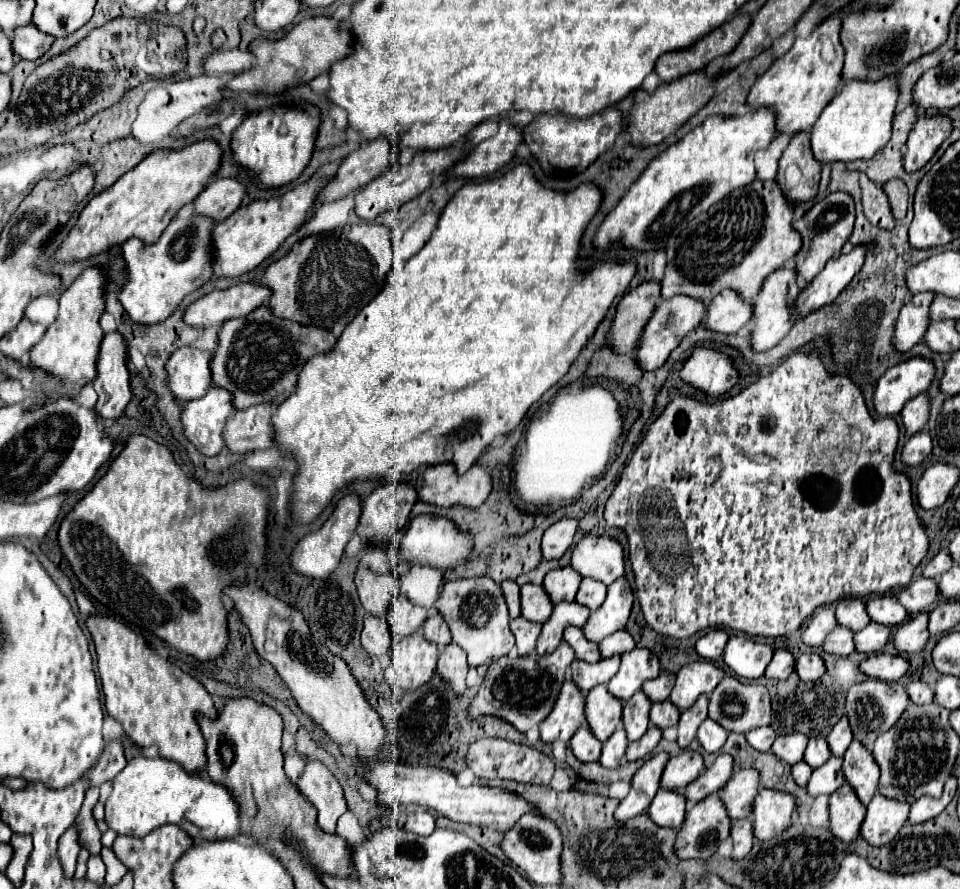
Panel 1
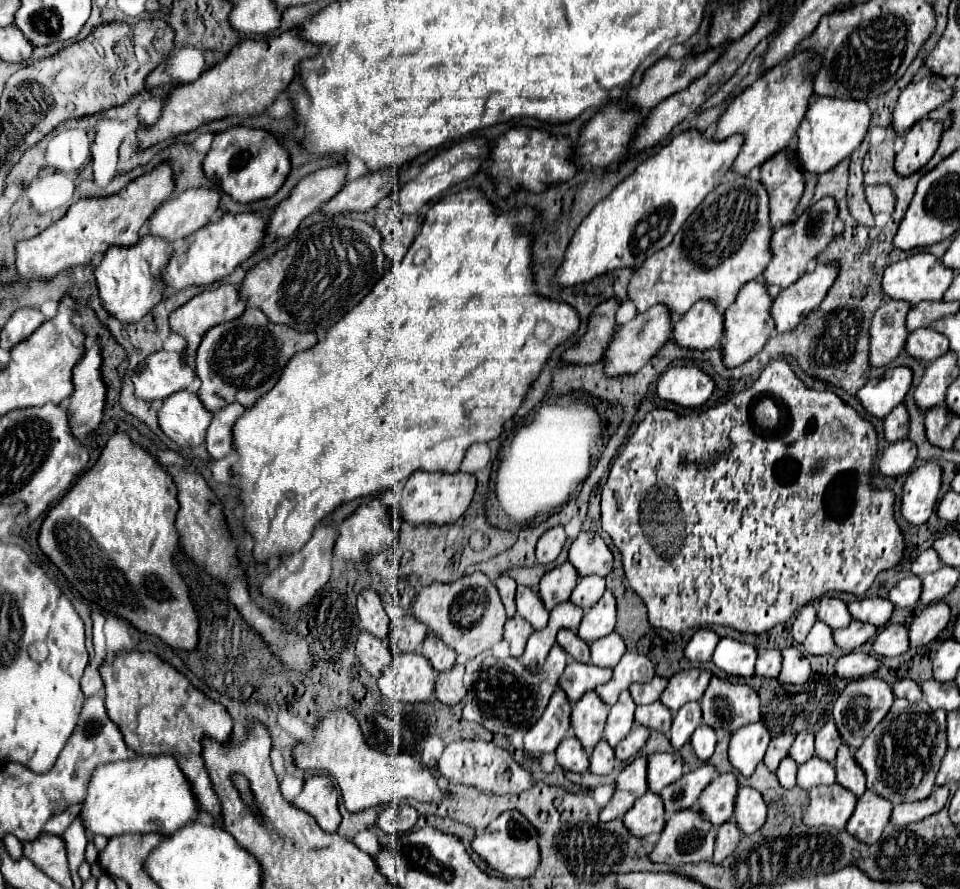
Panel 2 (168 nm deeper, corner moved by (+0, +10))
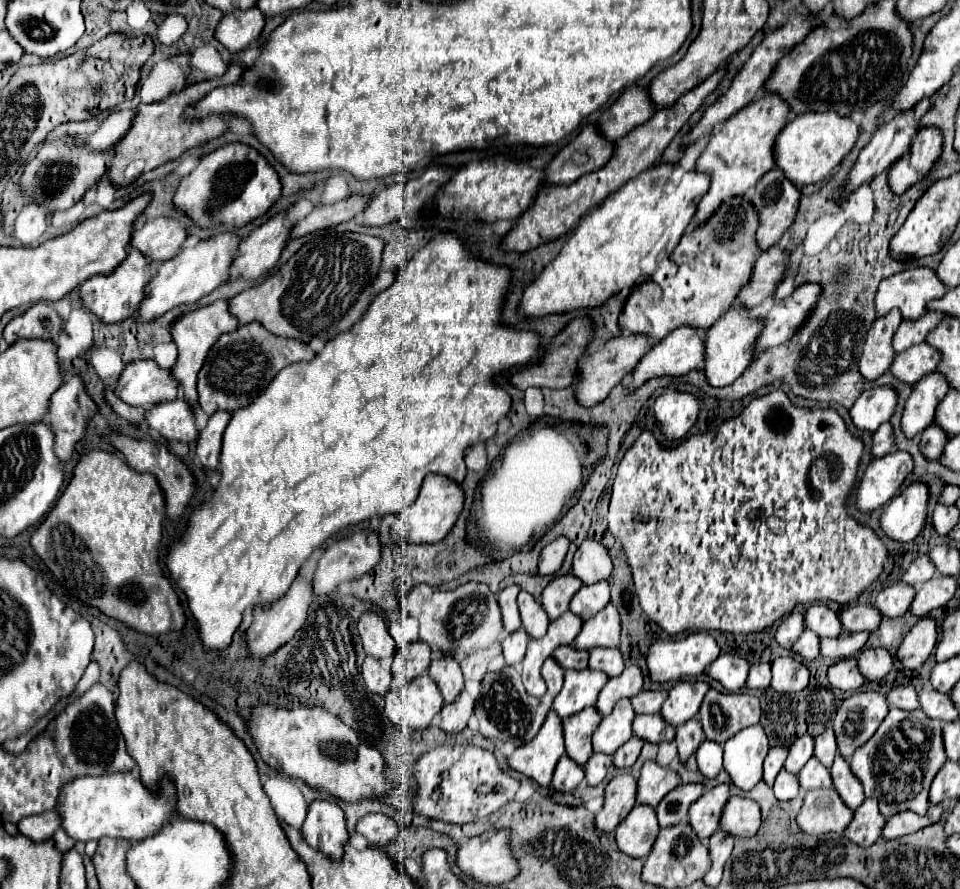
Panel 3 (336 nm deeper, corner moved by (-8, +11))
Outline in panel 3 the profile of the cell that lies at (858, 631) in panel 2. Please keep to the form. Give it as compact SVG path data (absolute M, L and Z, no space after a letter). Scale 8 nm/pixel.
M842 633L838 639L822 639L820 641L820 657L830 659L848 659L856 655L868 639L870 633Z

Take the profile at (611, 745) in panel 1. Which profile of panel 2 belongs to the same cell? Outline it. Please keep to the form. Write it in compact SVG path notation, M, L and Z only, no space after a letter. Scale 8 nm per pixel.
M600 740L590 754L590 770L594 774L610 774L614 770L616 758L614 758L614 748L608 746L608 742Z

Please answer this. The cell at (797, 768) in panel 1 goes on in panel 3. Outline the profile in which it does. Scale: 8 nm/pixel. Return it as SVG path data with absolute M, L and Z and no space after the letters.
M782 769L782 771L778 773L778 777L776 777L772 789L774 789L774 795L776 795L778 801L792 801L792 799L796 799L800 787L798 787L796 775L786 773L786 771Z

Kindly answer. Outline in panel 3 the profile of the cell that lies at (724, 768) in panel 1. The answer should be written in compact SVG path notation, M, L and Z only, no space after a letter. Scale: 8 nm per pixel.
M688 783L688 785L678 785L672 789L656 807L658 815L658 825L660 827L672 827L678 823L684 823L688 819L688 809L690 805L702 795L704 787L700 783Z

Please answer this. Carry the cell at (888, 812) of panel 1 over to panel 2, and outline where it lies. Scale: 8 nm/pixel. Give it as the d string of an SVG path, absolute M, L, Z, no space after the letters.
M866 790L866 794L858 798L856 810L848 820L846 830L852 836L860 838L862 842L872 844L880 838L880 834L888 826L892 818L892 810L894 810L892 802L888 802L886 798L878 798L878 794L872 794L870 790Z

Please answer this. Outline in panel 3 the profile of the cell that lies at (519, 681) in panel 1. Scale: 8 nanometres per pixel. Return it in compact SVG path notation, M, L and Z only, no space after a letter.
M548 657L548 661L544 661L542 667L542 677L546 681L546 695L536 699L530 697L524 687L522 687L522 679L520 673L514 667L504 667L500 673L488 673L482 681L482 695L476 703L476 719L480 723L480 733L486 739L496 739L500 743L514 743L516 747L532 741L538 733L538 729L542 727L554 697L560 693L562 689L562 681L564 681L564 669L560 669L560 665L556 665L556 661L552 657Z

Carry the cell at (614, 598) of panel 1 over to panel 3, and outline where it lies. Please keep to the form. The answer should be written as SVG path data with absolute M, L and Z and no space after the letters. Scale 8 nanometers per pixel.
M608 603L598 615L582 625L582 631L574 639L574 649L594 649L594 647L618 647L620 639L620 615L612 603Z

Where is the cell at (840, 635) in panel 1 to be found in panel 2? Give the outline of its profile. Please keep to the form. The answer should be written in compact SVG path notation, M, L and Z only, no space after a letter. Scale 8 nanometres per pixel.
M818 620L802 644L810 654L830 654L832 650L836 650L832 632L834 630L828 630L828 626L824 626L824 622Z

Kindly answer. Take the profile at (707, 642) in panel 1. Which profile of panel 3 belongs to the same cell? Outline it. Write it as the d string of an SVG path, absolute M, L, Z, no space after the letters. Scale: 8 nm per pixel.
M692 633L684 639L664 639L654 641L646 653L646 667L648 675L654 683L666 683L666 681L680 681L684 677L698 677L704 673L704 669L720 655L720 647L716 645L714 637L708 633Z

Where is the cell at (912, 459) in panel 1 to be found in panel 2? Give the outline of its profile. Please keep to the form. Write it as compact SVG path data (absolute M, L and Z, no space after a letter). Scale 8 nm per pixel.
M904 438L904 440L892 442L884 450L884 454L880 458L880 464L878 464L878 470L884 476L906 474L912 468L912 464L916 462L916 458L918 458L916 444L910 438Z

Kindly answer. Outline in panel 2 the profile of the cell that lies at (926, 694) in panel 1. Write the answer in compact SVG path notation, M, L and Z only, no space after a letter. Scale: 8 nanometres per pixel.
M904 678L904 680L898 680L894 686L894 694L898 698L908 698L910 702L918 702L922 698L920 694L920 686L912 680L912 678Z

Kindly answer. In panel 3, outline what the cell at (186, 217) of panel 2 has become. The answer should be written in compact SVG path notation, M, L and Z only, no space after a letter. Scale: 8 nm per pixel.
M148 219L142 229L132 233L130 247L144 253L150 263L172 259L186 241L186 229L176 219Z

